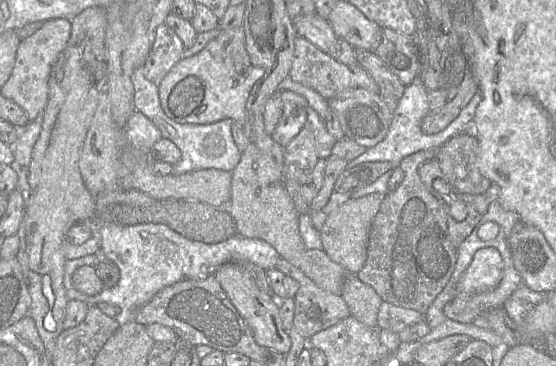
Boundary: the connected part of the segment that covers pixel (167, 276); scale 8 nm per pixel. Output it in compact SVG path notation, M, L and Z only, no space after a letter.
M103 221L94 227L93 236L81 245L64 241L63 252L67 260L97 253L99 250L111 260L120 271L120 279L114 290L112 299L105 303L118 306L121 312L115 319L119 325L134 321L140 309L167 286L184 279L204 279L209 272L226 262L251 262L268 271L274 269L281 258L277 250L268 242L240 235L218 243L203 243L190 240L165 224L140 223L121 225L114 221Z

